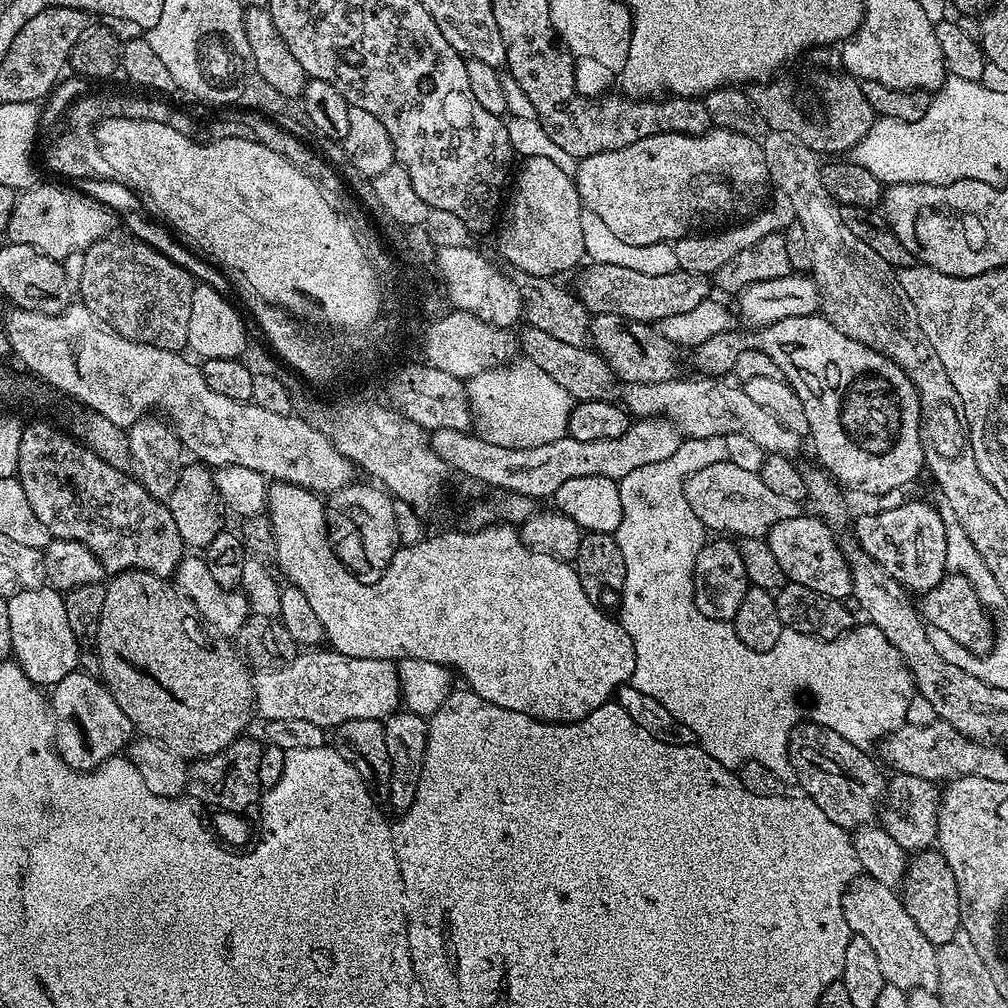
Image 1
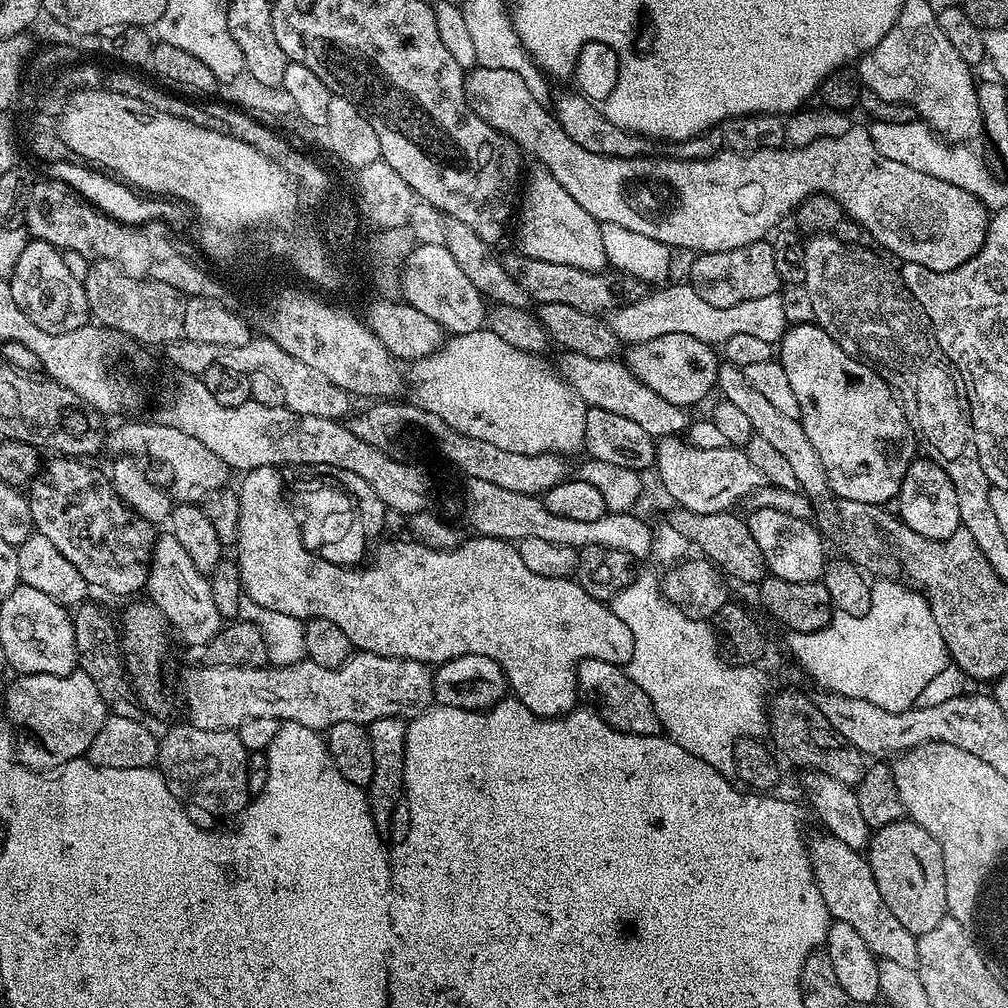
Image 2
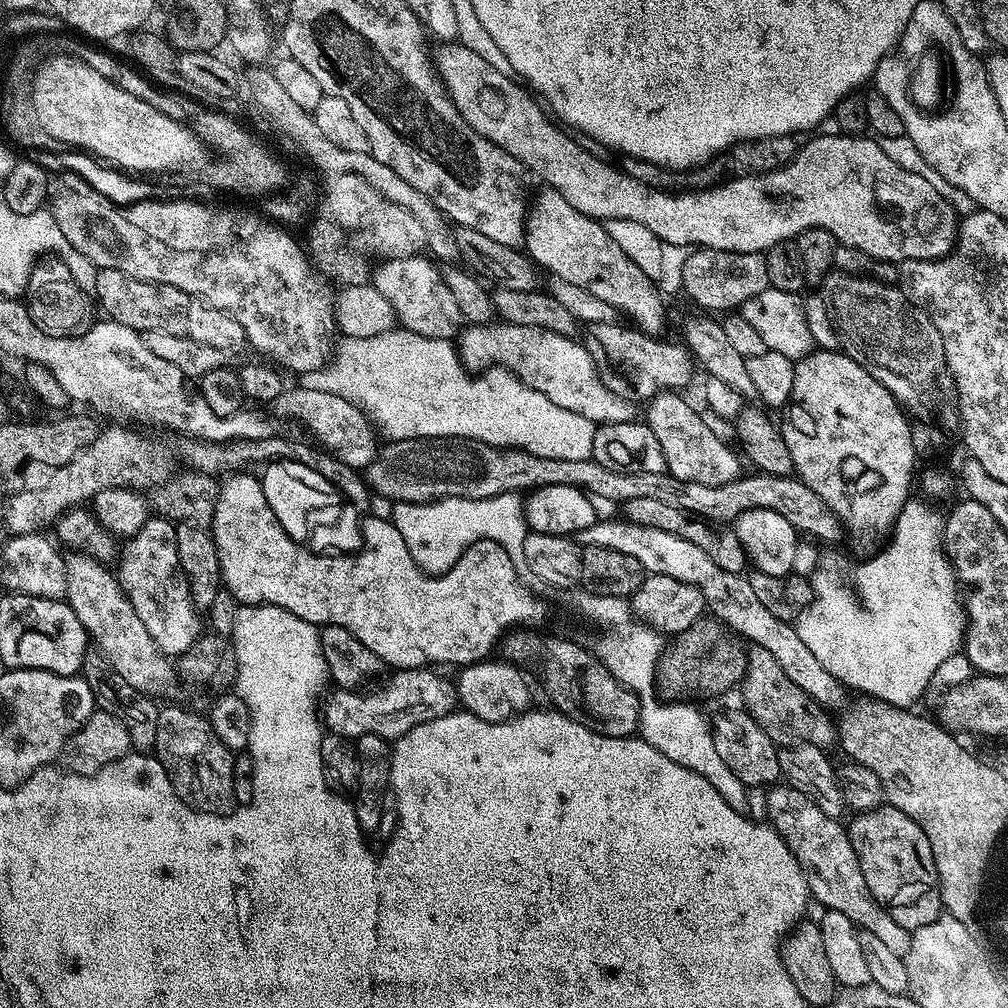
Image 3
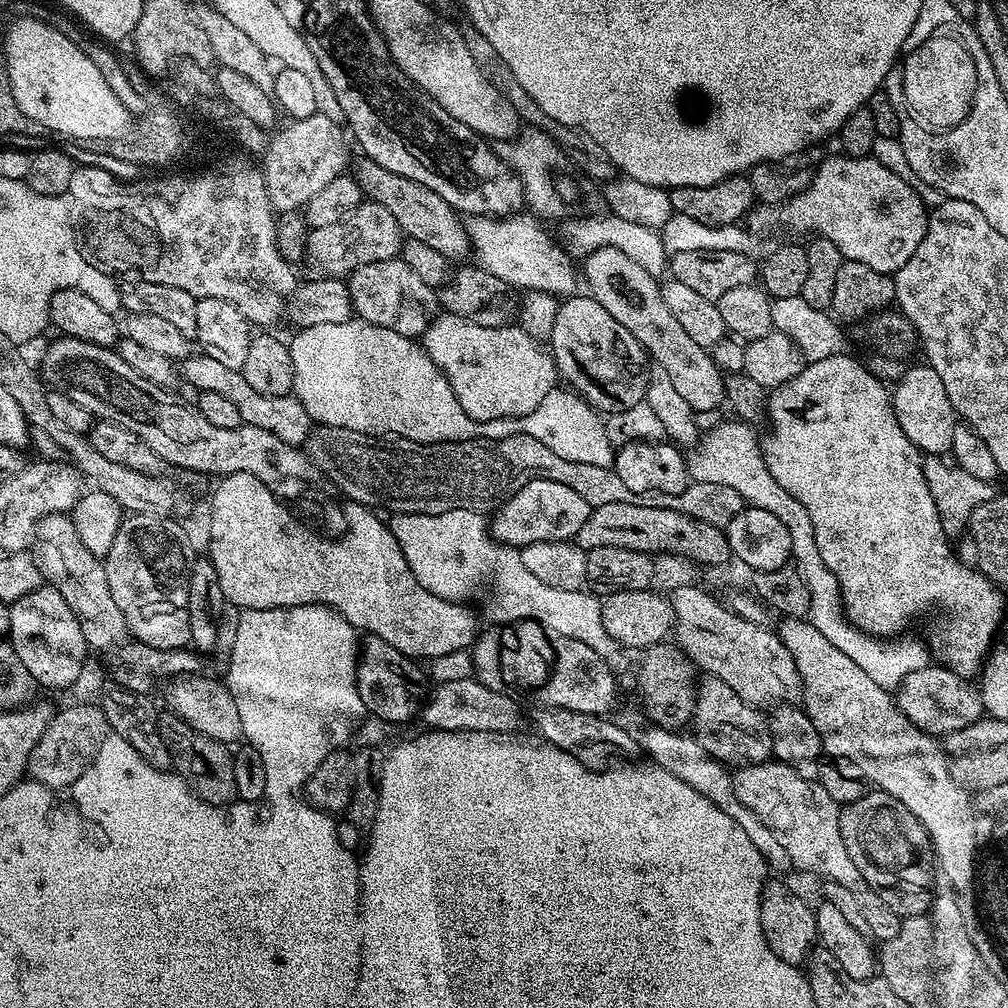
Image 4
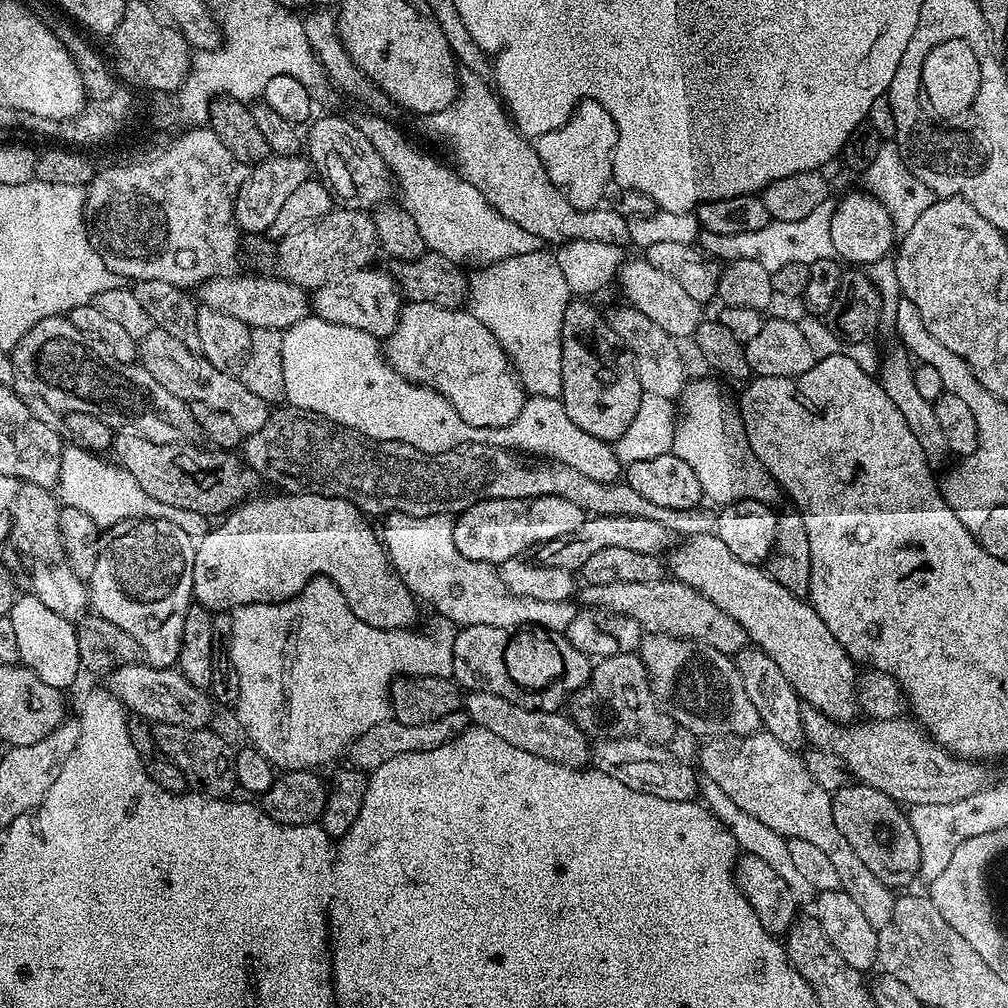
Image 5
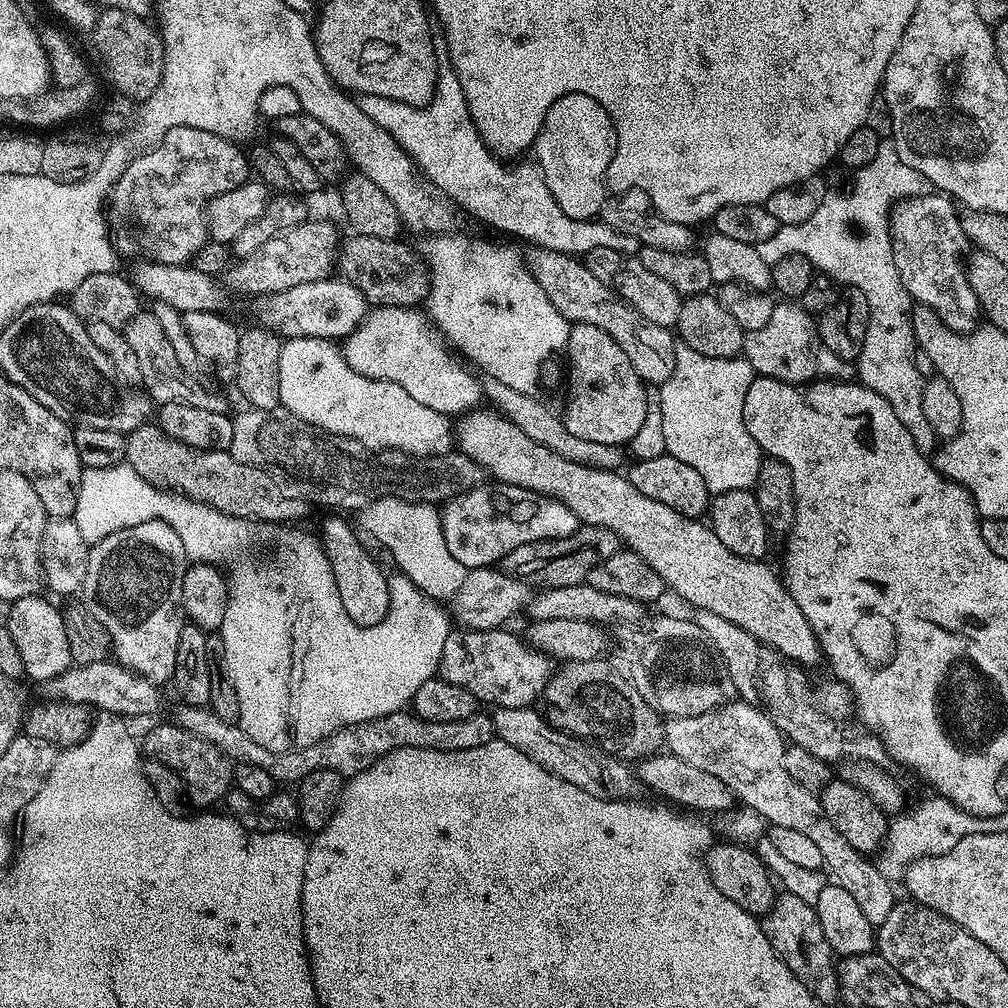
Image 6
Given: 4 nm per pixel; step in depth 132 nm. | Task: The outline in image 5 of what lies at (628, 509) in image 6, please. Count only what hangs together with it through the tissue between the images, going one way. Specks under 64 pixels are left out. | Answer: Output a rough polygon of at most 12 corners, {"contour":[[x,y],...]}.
{"contour":[[712,532],[667,553],[807,707],[857,719],[858,665],[807,599]]}

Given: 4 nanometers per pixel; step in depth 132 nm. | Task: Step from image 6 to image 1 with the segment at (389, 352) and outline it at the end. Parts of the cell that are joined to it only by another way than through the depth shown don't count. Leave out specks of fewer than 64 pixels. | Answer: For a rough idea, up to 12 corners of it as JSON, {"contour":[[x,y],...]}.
{"contour":[[694,376],[624,384],[636,418],[685,437],[746,434],[795,457],[802,438],[741,385]]}

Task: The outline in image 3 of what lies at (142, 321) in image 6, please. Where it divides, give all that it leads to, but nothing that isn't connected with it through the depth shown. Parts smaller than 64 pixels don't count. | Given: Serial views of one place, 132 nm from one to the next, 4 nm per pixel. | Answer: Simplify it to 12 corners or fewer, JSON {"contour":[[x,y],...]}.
{"contour":[[288,386],[271,401],[323,451],[364,470],[378,433],[351,400]]}

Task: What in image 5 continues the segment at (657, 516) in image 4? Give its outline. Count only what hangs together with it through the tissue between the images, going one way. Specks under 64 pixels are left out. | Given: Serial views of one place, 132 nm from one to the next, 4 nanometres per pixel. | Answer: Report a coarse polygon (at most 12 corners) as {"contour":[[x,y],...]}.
{"contour":[[588,516],[534,560],[576,574],[614,546],[663,557],[673,540],[650,518]]}

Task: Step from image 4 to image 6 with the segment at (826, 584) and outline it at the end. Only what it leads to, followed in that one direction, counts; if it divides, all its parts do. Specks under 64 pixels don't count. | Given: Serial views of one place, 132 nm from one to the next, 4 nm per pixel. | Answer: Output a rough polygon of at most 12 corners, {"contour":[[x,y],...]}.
{"contour":[[676,346],[660,385],[667,455],[709,493],[751,489],[743,358]]}

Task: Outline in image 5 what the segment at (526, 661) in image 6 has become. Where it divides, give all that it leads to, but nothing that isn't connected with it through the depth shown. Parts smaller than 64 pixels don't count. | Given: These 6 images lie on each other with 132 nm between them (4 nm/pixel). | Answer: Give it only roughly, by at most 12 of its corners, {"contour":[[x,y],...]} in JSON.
{"contour":[[465,624],[452,638],[451,679],[536,712],[560,712],[593,661],[563,642],[565,670],[530,694],[506,670],[509,629]]}

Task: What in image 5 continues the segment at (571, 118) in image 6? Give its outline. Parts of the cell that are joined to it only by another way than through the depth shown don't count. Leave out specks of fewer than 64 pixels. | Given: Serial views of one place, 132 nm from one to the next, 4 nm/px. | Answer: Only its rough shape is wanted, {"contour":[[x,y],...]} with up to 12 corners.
{"contour":[[582,100],[537,137],[547,176],[575,209],[605,199],[616,120]]}

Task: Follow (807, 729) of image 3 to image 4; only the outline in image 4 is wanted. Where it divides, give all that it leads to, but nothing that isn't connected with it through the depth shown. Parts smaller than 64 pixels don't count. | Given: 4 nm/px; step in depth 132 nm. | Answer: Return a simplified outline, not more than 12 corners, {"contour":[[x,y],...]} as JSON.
{"contour":[[695,583],[670,592],[674,640],[761,710],[796,704],[779,635]]}

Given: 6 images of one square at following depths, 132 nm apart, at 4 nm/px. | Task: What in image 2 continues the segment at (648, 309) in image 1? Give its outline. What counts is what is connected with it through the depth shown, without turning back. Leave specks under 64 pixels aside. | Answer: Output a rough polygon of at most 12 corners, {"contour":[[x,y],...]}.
{"contour":[[503,253],[537,305],[593,314],[633,304],[646,286],[625,272],[587,272]]}

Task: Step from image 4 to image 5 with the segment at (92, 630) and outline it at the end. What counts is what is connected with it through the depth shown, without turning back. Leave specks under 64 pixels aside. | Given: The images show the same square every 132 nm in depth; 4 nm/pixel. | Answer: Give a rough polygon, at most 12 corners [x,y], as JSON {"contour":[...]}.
{"contour":[[21,483],[2,545],[13,574],[79,622],[87,583],[67,564],[57,497]]}

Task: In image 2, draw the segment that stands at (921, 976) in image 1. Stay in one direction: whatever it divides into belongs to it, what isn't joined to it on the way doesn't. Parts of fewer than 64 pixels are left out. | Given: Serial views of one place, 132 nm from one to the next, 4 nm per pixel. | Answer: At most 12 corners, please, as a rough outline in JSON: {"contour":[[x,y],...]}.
{"contour":[[811,841],[832,919],[850,922],[880,960],[916,968],[912,936],[846,842]]}

